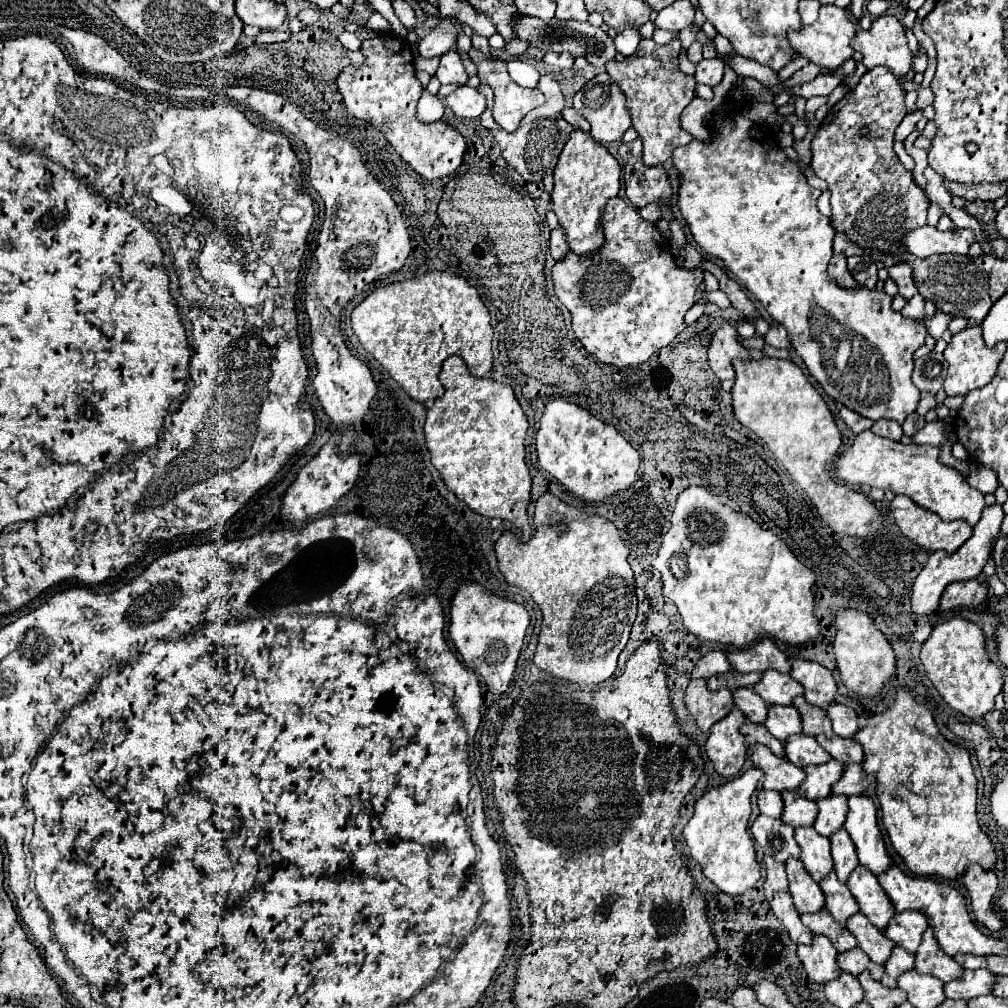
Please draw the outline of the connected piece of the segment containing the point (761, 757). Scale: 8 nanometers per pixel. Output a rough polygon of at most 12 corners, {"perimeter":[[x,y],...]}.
{"perimeter":[[755,745],[751,761],[763,771],[763,789],[781,793],[805,779],[801,767]]}

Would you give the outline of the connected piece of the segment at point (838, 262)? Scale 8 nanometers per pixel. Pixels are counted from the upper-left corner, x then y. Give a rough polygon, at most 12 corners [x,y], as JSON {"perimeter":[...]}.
{"perimeter":[[833,255],[829,275],[845,289],[857,289],[849,275],[847,257]]}

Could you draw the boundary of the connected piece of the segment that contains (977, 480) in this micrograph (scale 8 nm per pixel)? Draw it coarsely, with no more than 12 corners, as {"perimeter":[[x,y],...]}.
{"perimeter":[[971,463],[969,485],[983,495],[995,493],[997,477],[981,463]]}

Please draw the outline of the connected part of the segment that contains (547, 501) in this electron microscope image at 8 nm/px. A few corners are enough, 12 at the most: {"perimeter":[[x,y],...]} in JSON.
{"perimeter":[[551,493],[497,567],[543,611],[533,663],[615,673],[637,615],[617,527]]}

